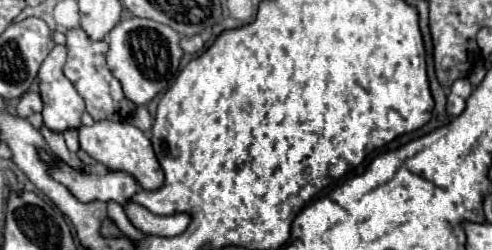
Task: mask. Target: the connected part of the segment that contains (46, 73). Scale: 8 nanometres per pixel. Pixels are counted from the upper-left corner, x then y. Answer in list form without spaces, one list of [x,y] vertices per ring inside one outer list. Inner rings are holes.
[[[54,46],[48,58],[38,70],[38,88],[44,102],[42,118],[44,126],[52,132],[66,132],[70,128],[80,128],[80,118],[84,114],[84,100],[64,76],[62,68],[66,62],[66,48]]]

